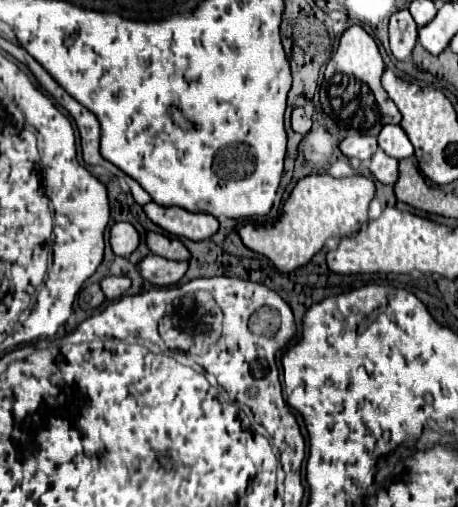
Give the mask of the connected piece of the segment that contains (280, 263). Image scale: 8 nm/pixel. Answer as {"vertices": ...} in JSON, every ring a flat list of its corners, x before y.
{"vertices":[[304,176,290,192,282,208,282,218,274,226,254,228,252,224,246,224,240,228,240,238,250,250,270,258,280,272,292,272,308,264,310,258,324,246,328,238,342,238,358,232,368,222,368,204,374,198,374,192,374,182,364,176]]}

